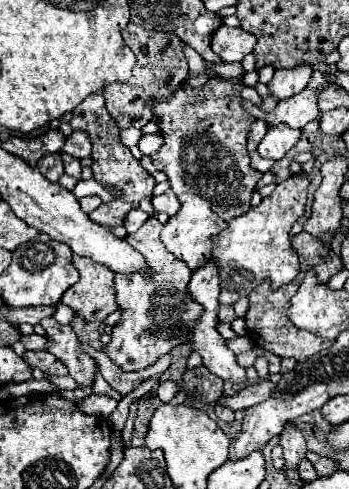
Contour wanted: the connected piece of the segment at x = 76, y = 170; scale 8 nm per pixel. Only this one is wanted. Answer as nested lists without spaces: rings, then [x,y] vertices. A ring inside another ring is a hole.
[[[62,153],[62,161],[64,161],[64,171],[66,171],[66,175],[72,175],[72,177],[80,179],[80,173],[82,173],[80,161],[78,161],[76,157],[72,157],[72,155],[66,155],[66,153]]]

